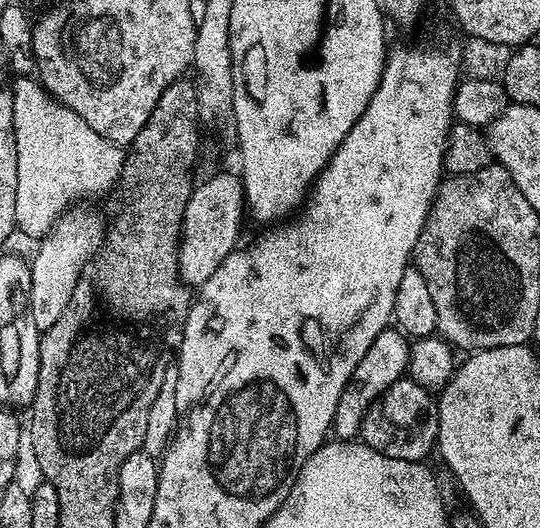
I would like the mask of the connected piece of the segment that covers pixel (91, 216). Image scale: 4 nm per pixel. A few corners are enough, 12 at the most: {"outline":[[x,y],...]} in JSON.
{"outline":[[73,206],[30,260],[30,318],[62,318],[106,220]]}

